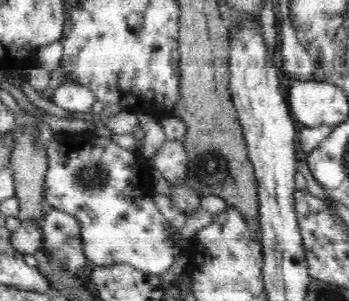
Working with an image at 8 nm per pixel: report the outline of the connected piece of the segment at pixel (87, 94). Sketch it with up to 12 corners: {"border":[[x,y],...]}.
{"border":[[67,81],[50,100],[65,111],[85,113],[97,101],[89,87]]}

